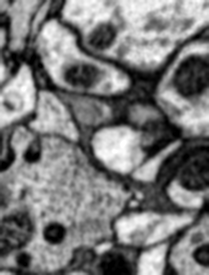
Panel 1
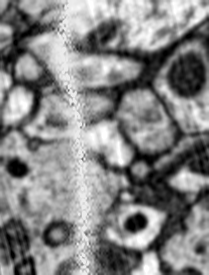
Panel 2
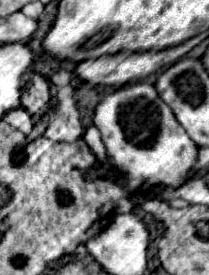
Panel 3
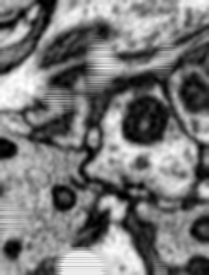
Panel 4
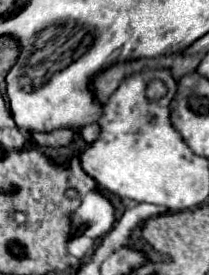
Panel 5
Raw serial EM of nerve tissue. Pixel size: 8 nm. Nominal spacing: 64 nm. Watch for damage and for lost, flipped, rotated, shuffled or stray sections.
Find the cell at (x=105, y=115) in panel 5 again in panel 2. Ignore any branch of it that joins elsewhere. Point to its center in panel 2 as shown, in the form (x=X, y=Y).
(x=151, y=127)

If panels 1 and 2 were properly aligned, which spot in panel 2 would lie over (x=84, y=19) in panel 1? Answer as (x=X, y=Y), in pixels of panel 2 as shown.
(x=84, y=20)

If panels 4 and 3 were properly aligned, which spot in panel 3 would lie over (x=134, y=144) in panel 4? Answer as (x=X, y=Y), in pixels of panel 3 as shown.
(x=132, y=146)

